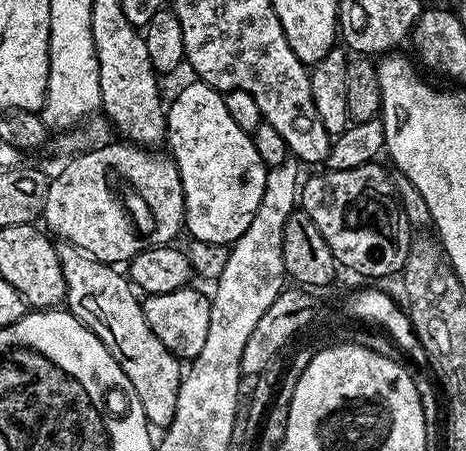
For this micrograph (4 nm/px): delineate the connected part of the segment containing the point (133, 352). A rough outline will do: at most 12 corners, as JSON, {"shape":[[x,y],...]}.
{"shape":[[56,250],[68,312],[126,371],[149,426],[176,411],[181,358],[117,266]]}

